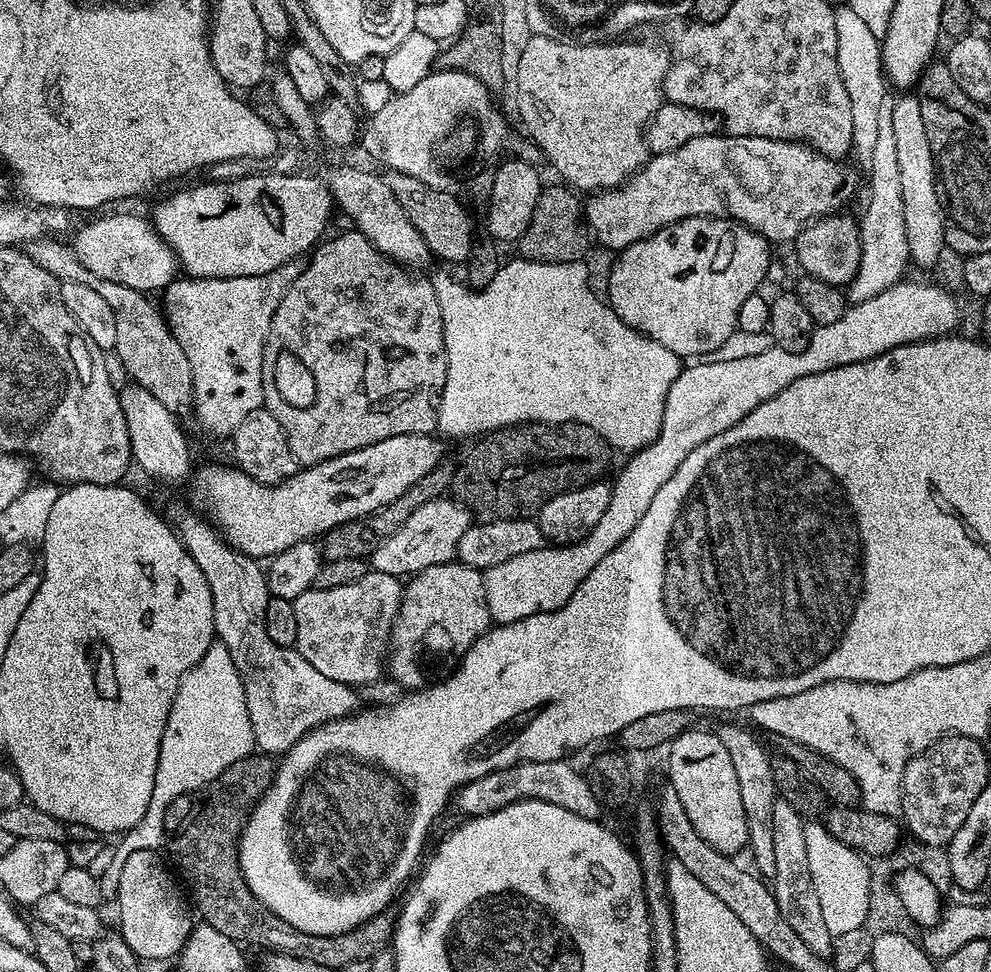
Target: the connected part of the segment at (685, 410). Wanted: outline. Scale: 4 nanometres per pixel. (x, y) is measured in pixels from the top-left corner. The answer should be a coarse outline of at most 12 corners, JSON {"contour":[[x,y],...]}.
{"contour":[[902,278],[801,352],[689,363],[577,544],[484,572],[496,624],[553,612],[642,522],[690,450],[790,382],[957,331]]}

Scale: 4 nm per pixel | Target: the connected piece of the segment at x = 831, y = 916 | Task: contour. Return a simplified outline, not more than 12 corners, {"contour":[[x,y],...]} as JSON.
{"contour":[[812,820],[804,825],[826,930],[864,928],[870,864]]}

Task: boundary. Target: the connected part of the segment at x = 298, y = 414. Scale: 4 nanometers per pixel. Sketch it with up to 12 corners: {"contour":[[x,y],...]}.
{"contour":[[357,230],[272,319],[263,407],[297,465],[436,427],[431,279]]}

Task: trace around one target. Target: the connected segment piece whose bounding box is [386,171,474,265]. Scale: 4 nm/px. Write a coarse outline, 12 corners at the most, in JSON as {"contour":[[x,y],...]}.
{"contour":[[389,171],[394,198],[433,257],[463,265],[472,220],[444,188]]}

